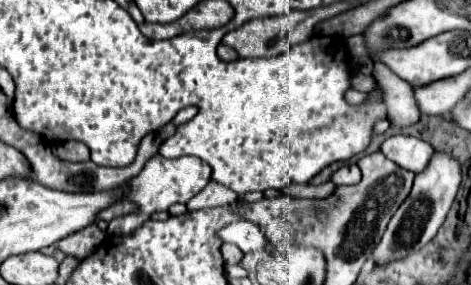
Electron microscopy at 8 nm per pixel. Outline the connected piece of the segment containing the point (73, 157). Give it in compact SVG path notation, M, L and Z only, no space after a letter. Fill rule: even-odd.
M64 142L54 148L54 154L60 160L68 160L68 162L84 162L90 158L90 150L80 142Z

